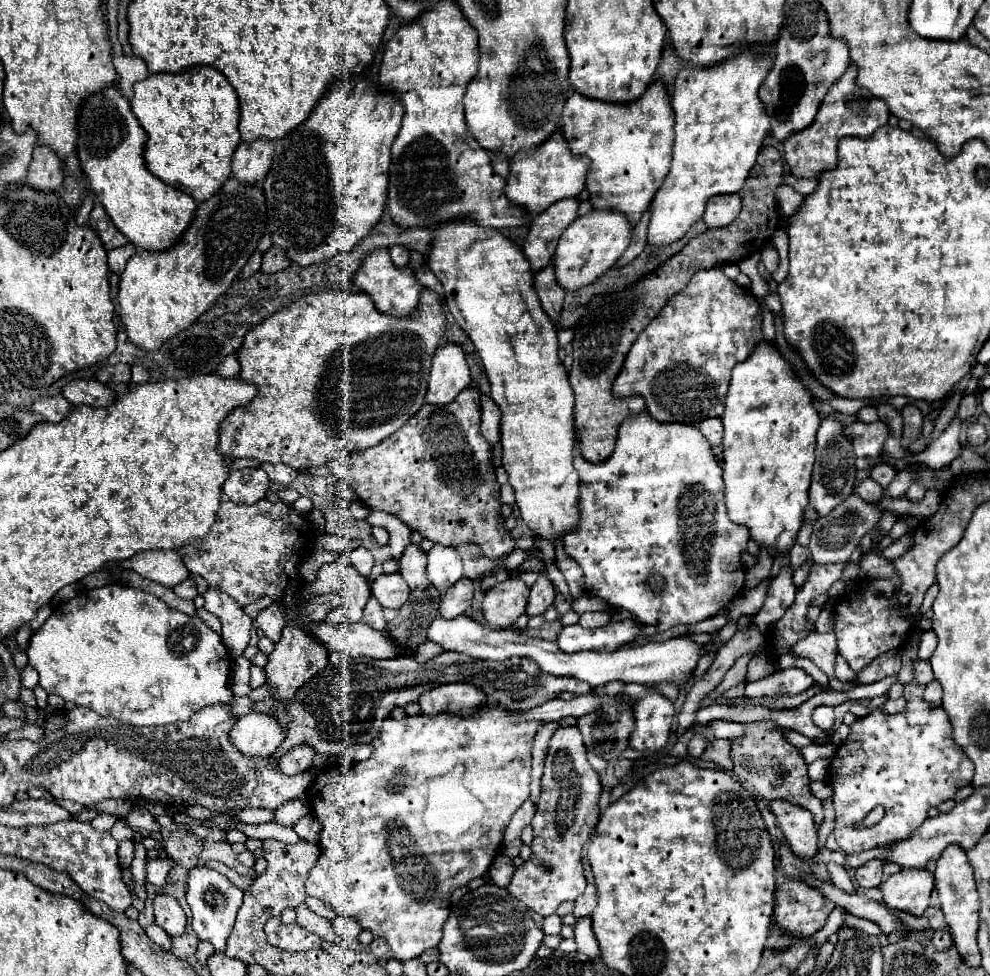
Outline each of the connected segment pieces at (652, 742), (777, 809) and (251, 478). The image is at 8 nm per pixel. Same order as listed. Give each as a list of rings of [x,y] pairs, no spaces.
[[[625,684],[625,694],[635,696],[635,730],[629,736],[629,746],[639,752],[659,752],[667,746],[673,730],[673,702],[649,686]]]
[[[783,800],[771,802],[771,810],[777,816],[793,854],[801,860],[813,858],[817,854],[817,830],[813,828],[811,812],[805,812],[805,808],[793,808],[793,804]]]
[[[243,468],[227,476],[221,490],[235,504],[255,504],[265,498],[269,478],[261,468]]]

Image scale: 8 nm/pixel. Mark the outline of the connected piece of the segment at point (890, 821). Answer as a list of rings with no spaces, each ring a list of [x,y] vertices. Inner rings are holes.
[[[913,698],[913,700],[907,700],[903,712],[893,714],[893,716],[875,710],[873,714],[869,714],[869,716],[865,716],[865,718],[859,718],[859,720],[851,726],[851,732],[849,732],[845,744],[837,750],[837,754],[835,754],[835,758],[831,760],[831,766],[829,766],[829,782],[831,782],[831,786],[833,786],[833,806],[835,806],[835,830],[833,830],[835,840],[837,840],[839,848],[841,848],[845,854],[859,854],[859,852],[863,852],[863,850],[877,848],[877,844],[889,844],[889,840],[901,840],[901,836],[905,836],[905,832],[909,832],[909,828],[915,828],[917,824],[921,824],[921,820],[927,818],[929,808],[939,806],[939,804],[945,802],[945,800],[951,800],[961,786],[967,786],[967,784],[971,782],[971,778],[973,778],[973,764],[971,764],[969,758],[963,756],[963,752],[957,748],[957,744],[953,744],[953,730],[951,730],[951,724],[949,724],[949,716],[945,714],[945,710],[943,710],[941,706],[929,704],[927,700],[921,700],[921,698]],[[875,806],[883,806],[885,816],[883,816],[877,824],[873,824],[873,826],[869,826],[869,828],[857,828],[857,826],[865,820],[865,816],[867,816]]]

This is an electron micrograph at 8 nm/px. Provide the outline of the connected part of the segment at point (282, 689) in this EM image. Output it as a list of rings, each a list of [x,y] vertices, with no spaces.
[[[293,624],[289,628],[283,628],[283,638],[275,644],[275,650],[269,654],[269,662],[265,664],[267,676],[265,686],[271,686],[273,700],[291,702],[297,690],[325,666],[327,666],[327,652],[321,648],[321,644],[305,636],[305,624]]]

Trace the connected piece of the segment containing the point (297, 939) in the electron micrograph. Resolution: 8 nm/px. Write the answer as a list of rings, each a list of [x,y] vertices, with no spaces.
[[[269,918],[265,932],[271,944],[277,946],[297,946],[297,950],[309,950],[309,946],[321,948],[321,938],[307,932],[299,924],[283,924],[279,918]]]

